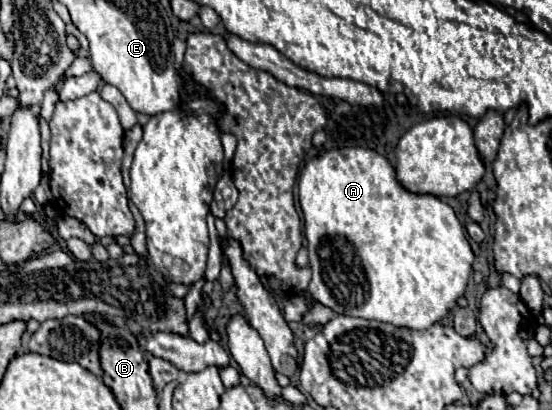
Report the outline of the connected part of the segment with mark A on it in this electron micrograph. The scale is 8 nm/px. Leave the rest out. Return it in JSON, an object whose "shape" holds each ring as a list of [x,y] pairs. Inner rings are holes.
{"shape":[[[341,147],[341,149],[321,151],[317,157],[313,157],[311,161],[305,163],[305,167],[299,173],[297,186],[299,203],[301,203],[301,211],[303,211],[303,219],[305,219],[305,239],[309,243],[307,245],[309,267],[313,271],[313,277],[309,283],[309,293],[313,295],[313,299],[317,303],[321,303],[341,315],[375,319],[375,321],[383,321],[383,323],[391,323],[391,325],[407,327],[407,329],[427,329],[435,321],[445,317],[445,313],[449,309],[455,307],[455,301],[463,295],[463,291],[467,287],[467,281],[473,271],[471,265],[473,265],[475,257],[473,257],[473,251],[471,251],[467,237],[465,237],[465,231],[463,231],[461,223],[457,221],[453,209],[445,201],[437,199],[435,195],[421,195],[421,193],[407,191],[395,177],[397,177],[395,169],[387,161],[387,157],[379,155],[373,149],[363,149],[363,147]]]}

